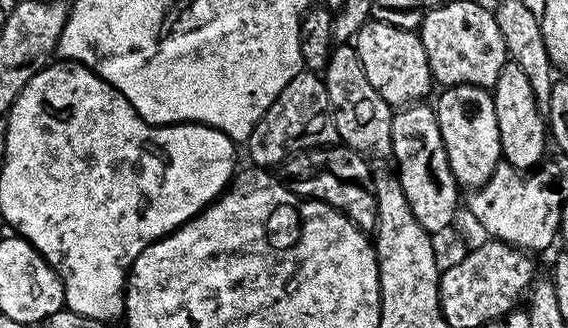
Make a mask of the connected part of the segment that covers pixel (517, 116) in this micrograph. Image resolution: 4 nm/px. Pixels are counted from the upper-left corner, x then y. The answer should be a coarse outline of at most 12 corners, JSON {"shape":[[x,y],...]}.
{"shape":[[507,60],[492,92],[502,161],[537,170],[548,126],[528,75]]}

